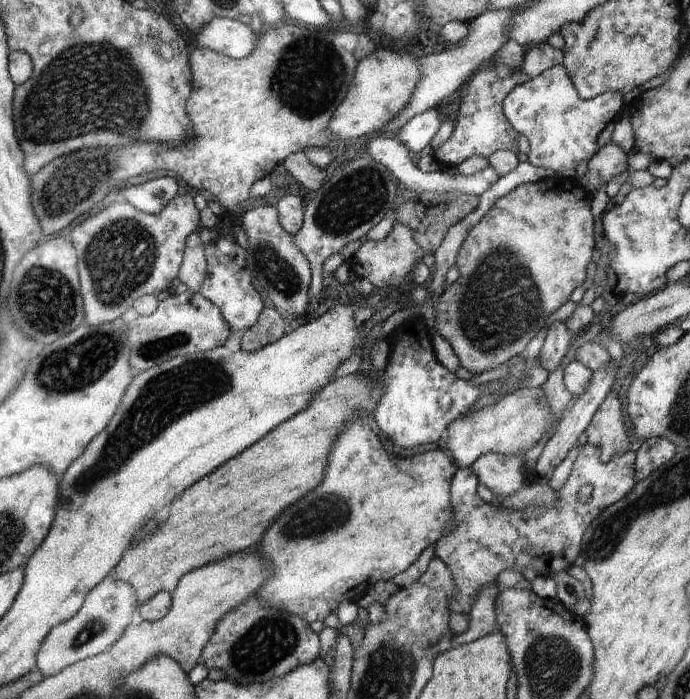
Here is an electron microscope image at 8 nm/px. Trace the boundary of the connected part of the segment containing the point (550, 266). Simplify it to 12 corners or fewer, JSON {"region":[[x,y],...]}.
{"region":[[552,176],[468,231],[436,330],[474,375],[584,282],[591,196]]}

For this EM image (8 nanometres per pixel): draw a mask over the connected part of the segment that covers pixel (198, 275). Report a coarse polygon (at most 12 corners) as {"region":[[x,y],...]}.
{"region":[[199,232],[186,239],[177,277],[198,293],[206,278],[205,244]]}

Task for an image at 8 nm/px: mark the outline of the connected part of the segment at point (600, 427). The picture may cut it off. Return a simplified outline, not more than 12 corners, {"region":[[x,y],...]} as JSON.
{"region":[[613,392],[585,431],[602,463],[630,450],[622,406]]}

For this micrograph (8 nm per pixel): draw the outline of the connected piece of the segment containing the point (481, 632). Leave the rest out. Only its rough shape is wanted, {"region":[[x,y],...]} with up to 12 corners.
{"region":[[497,584],[484,586],[470,610],[466,632],[452,648],[497,630]]}

